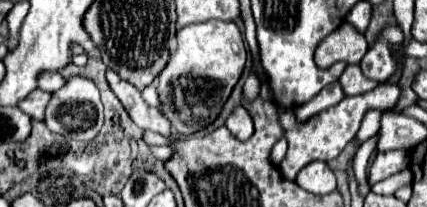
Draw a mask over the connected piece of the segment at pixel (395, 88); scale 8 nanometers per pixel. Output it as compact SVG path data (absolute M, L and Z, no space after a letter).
M380 83L376 89L372 89L370 93L364 95L356 95L356 97L344 97L338 105L318 113L316 117L312 117L306 123L296 123L294 117L294 109L278 109L280 113L280 123L286 127L286 139L288 139L288 153L280 163L280 175L288 181L294 181L298 171L312 163L312 161L332 161L340 155L340 151L346 147L348 141L354 139L354 135L360 129L362 117L369 109L388 110L397 103L401 89L398 83Z

